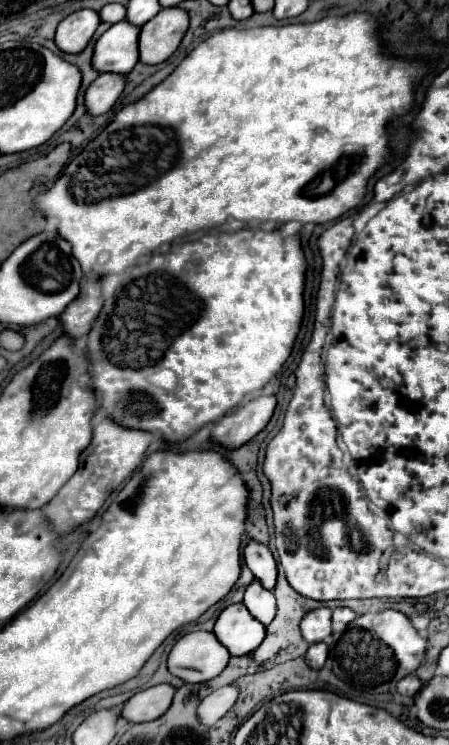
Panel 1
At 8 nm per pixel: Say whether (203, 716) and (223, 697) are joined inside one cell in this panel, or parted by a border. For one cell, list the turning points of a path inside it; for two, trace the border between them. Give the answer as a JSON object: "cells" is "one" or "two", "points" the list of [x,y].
{"cells":"one","points":[[213,707]]}

